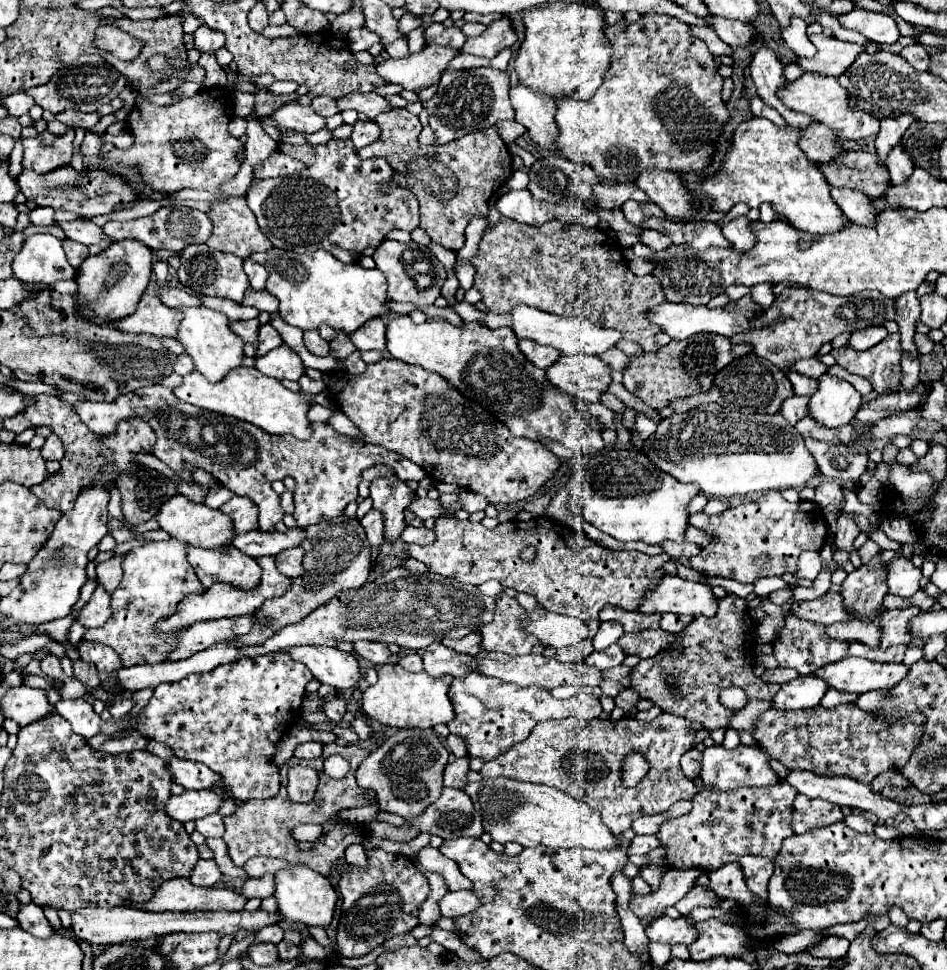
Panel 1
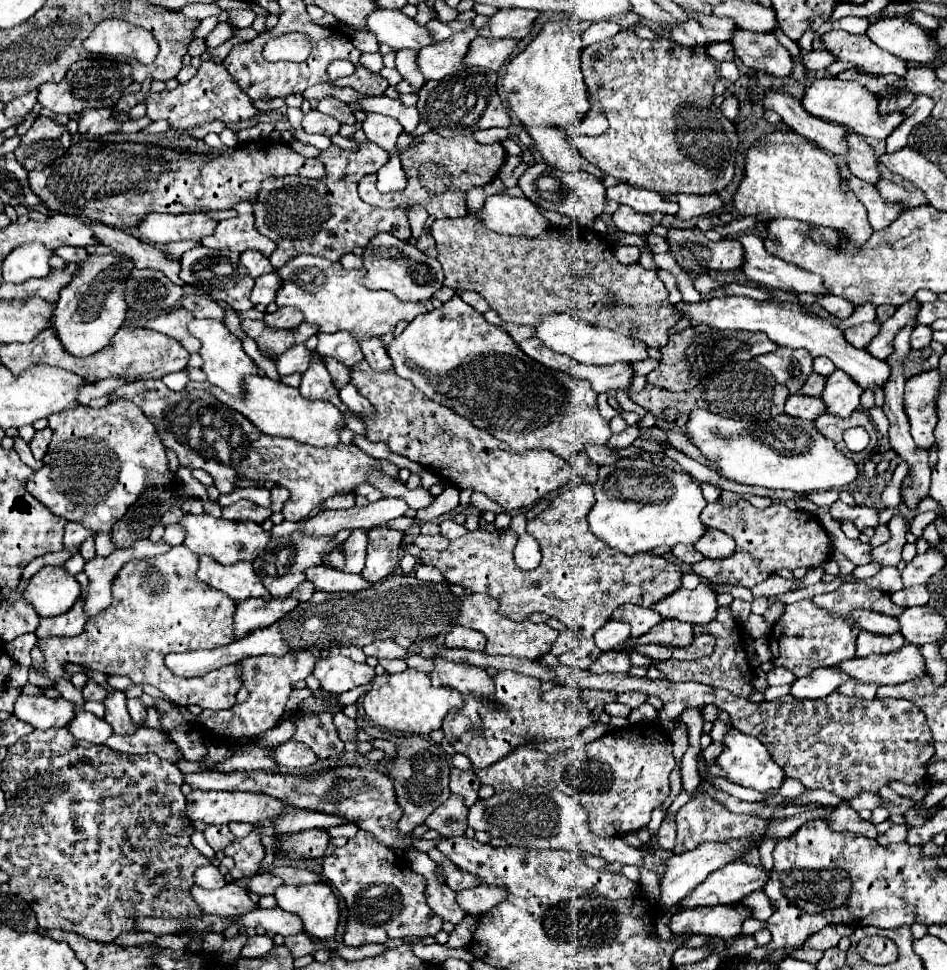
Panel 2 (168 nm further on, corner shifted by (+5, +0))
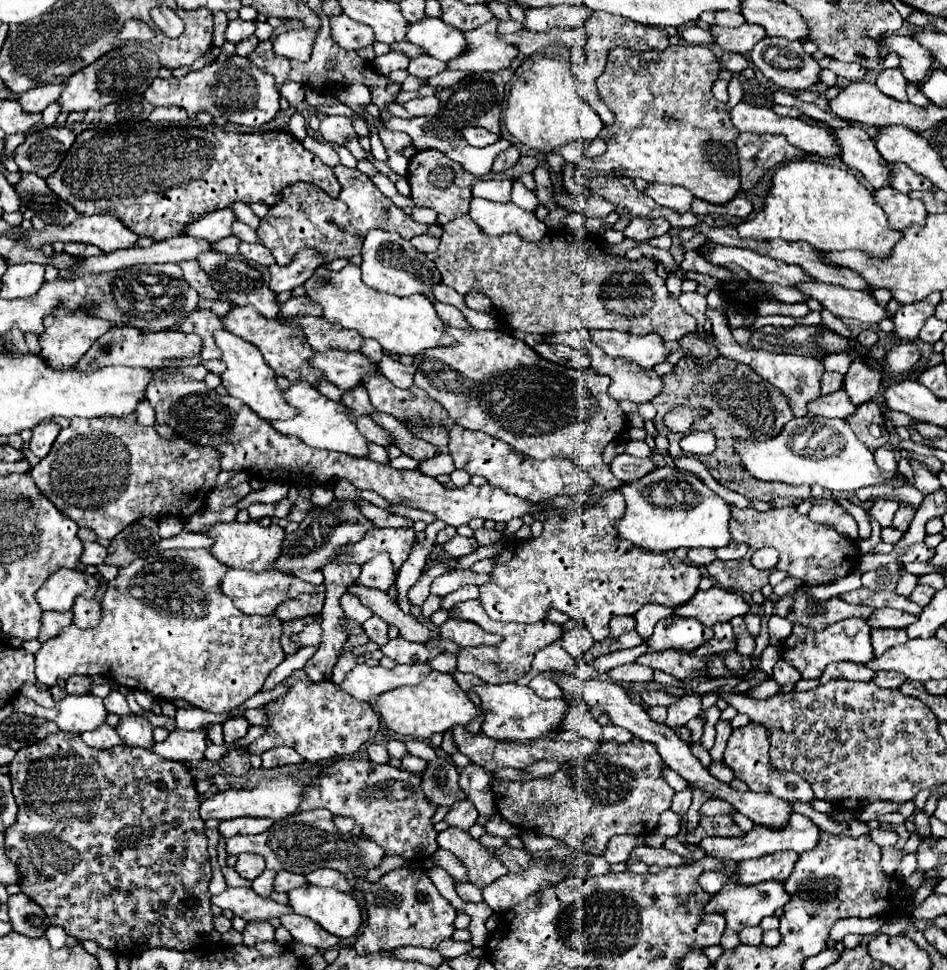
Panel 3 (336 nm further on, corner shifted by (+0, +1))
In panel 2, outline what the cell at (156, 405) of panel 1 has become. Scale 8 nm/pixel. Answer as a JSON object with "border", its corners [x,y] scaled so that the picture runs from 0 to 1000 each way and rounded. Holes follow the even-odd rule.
{"border":[[[144,393],[125,399],[116,405],[114,415],[122,411],[137,411],[154,430],[158,430],[175,463],[182,463],[192,481],[215,484],[224,490],[232,508],[245,508],[253,496],[291,496],[306,506],[300,523],[304,537],[323,535],[329,525],[344,514],[357,510],[361,504],[372,504],[384,496],[384,486],[397,481],[408,490],[420,492],[420,481],[408,473],[389,471],[374,457],[357,457],[353,461],[329,461],[310,453],[285,451],[272,444],[258,428],[241,422],[218,403],[186,405],[171,393]]]}

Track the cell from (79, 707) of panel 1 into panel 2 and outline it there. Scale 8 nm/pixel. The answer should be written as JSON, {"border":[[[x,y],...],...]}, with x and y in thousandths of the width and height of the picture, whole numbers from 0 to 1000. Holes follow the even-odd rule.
{"border":[[[91,731],[80,733],[78,741],[72,745],[72,754],[80,762],[89,762],[101,768],[108,768],[118,758],[118,749],[110,741],[93,735]]]}

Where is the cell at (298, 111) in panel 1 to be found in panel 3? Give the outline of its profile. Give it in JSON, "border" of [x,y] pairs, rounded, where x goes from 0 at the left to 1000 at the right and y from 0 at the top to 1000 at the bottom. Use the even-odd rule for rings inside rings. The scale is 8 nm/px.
{"border":[[[343,120],[339,124],[337,136],[343,142],[343,146],[354,151],[364,151],[371,142],[377,140],[371,130],[371,122],[366,120]]]}

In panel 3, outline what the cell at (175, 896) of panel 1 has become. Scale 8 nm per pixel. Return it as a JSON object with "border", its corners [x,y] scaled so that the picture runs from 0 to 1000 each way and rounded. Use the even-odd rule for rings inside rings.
{"border":[[[240,915],[231,924],[225,924],[223,930],[231,936],[244,938],[248,944],[254,944],[259,951],[297,946],[309,940],[305,932],[295,932],[286,926],[276,926],[265,915]]]}

